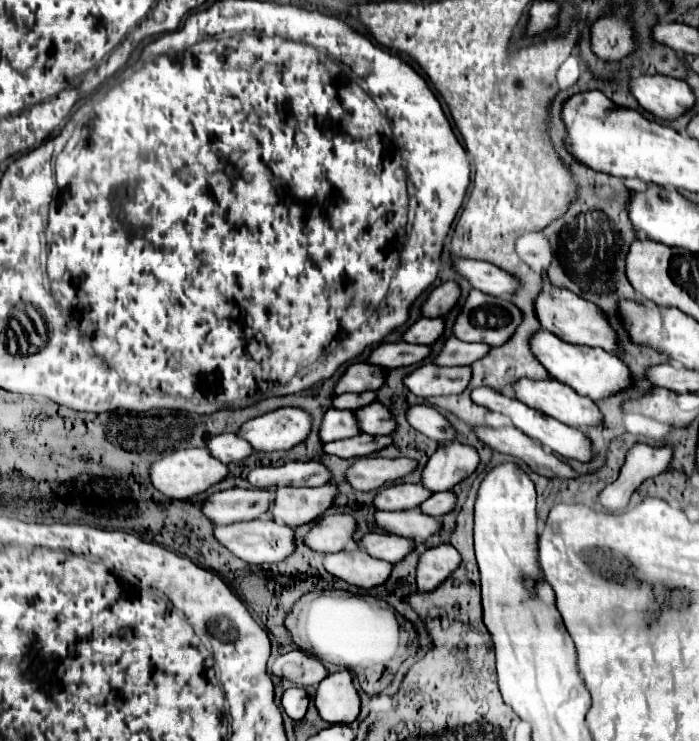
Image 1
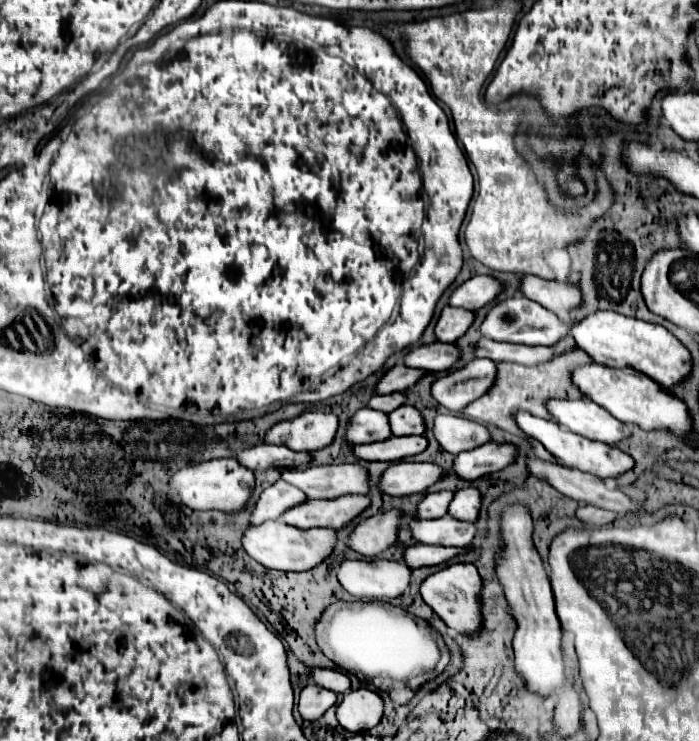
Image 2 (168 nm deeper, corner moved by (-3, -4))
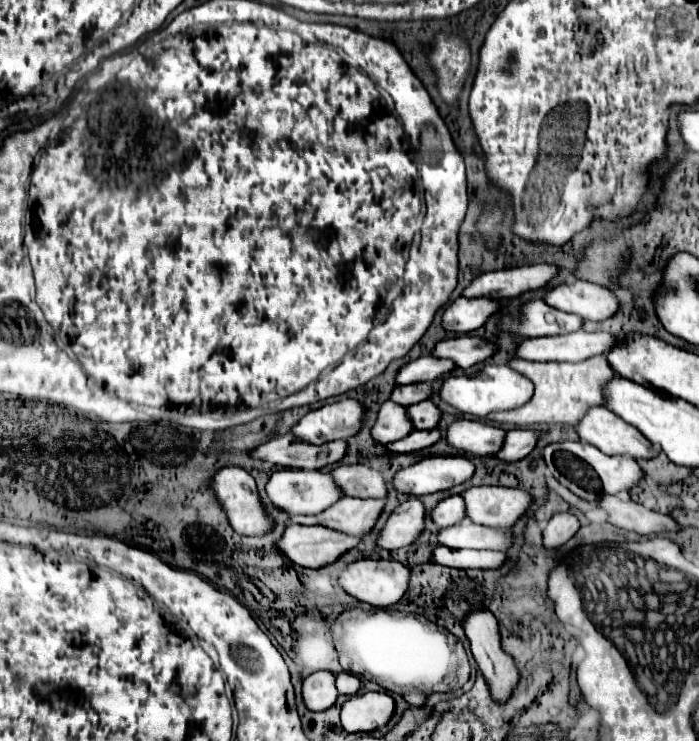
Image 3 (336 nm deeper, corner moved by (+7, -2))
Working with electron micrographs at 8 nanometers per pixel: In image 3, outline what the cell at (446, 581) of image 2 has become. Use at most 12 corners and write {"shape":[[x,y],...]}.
{"shape":[[475,609],[463,621],[475,661],[495,703],[519,685],[501,649],[497,619]]}

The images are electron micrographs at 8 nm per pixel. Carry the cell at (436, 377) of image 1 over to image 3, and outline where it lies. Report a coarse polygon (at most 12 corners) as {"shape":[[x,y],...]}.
{"shape":[[509,365],[451,375],[441,397],[487,417],[533,397],[533,383]]}

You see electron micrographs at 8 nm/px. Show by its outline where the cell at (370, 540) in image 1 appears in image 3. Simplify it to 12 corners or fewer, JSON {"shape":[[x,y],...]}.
{"shape":[[437,547],[435,563],[457,569],[501,569],[507,553]]}

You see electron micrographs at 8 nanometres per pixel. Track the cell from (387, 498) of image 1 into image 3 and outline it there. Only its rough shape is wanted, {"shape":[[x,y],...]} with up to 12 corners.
{"shape":[[461,495],[447,497],[433,509],[439,527],[457,525],[465,519]]}

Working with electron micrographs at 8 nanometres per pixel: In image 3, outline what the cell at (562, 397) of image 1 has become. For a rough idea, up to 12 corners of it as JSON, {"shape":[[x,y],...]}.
{"shape":[[591,407],[577,433],[605,455],[637,461],[659,449],[605,407]]}

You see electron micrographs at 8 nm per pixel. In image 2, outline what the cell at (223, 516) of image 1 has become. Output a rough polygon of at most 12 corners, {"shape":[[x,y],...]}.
{"shape":[[279,479],[251,511],[251,525],[279,519],[307,499],[301,489]]}

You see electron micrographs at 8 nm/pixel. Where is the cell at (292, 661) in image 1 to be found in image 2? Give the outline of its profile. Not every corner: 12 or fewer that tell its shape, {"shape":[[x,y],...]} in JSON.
{"shape":[[313,667],[309,683],[335,693],[349,689],[349,677],[339,669]]}

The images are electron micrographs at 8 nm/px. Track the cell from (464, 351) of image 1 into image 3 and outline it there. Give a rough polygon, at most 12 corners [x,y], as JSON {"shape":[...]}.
{"shape":[[585,331],[523,339],[517,357],[583,361],[617,335]]}

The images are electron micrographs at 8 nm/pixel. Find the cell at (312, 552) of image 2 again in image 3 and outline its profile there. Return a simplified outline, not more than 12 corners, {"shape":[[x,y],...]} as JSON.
{"shape":[[291,523],[279,541],[289,561],[311,569],[335,563],[359,537]]}

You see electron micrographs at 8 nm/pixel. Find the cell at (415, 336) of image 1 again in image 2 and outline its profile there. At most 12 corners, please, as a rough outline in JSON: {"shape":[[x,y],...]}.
{"shape":[[445,307],[435,337],[455,343],[473,323],[473,313]]}

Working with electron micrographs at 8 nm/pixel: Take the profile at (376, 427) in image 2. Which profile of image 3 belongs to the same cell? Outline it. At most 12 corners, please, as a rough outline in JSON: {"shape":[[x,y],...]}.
{"shape":[[395,401],[381,405],[373,437],[393,443],[413,431],[407,409]]}

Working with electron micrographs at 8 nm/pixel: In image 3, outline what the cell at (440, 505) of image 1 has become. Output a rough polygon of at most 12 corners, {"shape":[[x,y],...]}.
{"shape":[[473,487],[467,517],[513,527],[531,507],[521,489]]}

